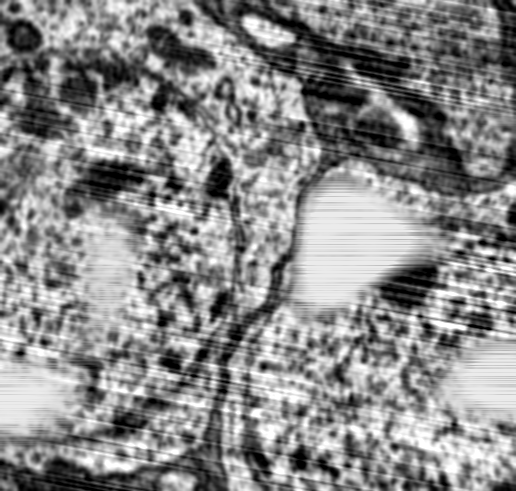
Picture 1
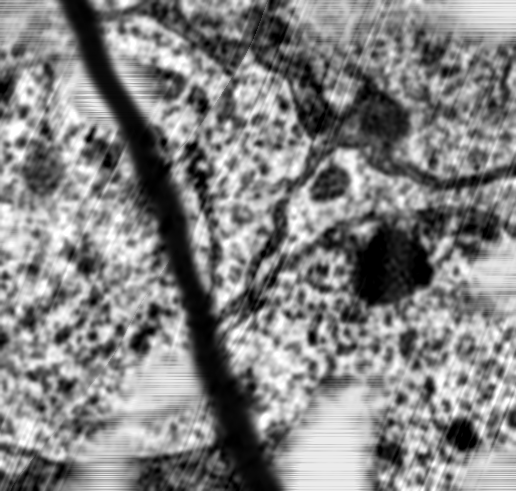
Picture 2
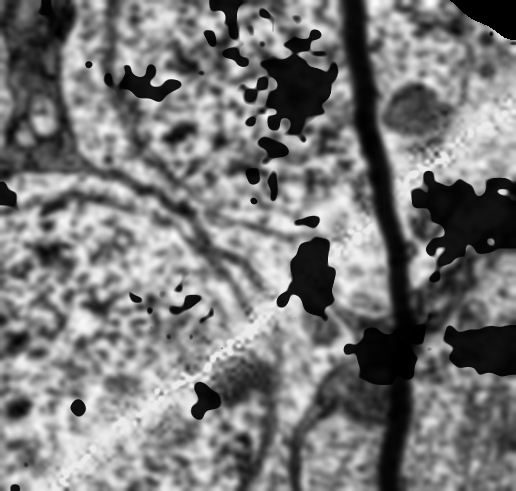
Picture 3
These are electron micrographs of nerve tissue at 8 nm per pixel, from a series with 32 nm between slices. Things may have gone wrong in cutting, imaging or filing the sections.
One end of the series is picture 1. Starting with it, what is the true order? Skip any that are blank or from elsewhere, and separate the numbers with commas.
1, 3, 2

